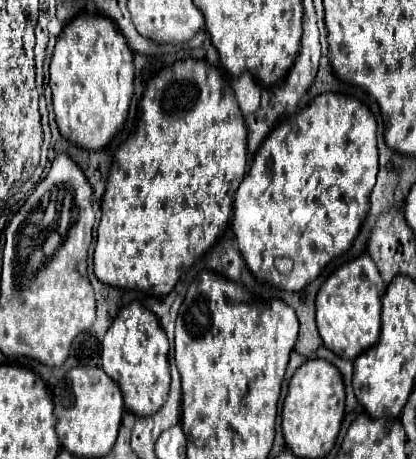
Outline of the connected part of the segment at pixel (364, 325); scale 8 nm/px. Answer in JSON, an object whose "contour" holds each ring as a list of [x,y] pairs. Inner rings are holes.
{"contour":[[[368,254],[340,266],[318,290],[316,296],[316,322],[324,346],[340,358],[354,360],[364,350],[372,348],[380,338],[380,308],[386,284],[380,278],[376,264]]]}

